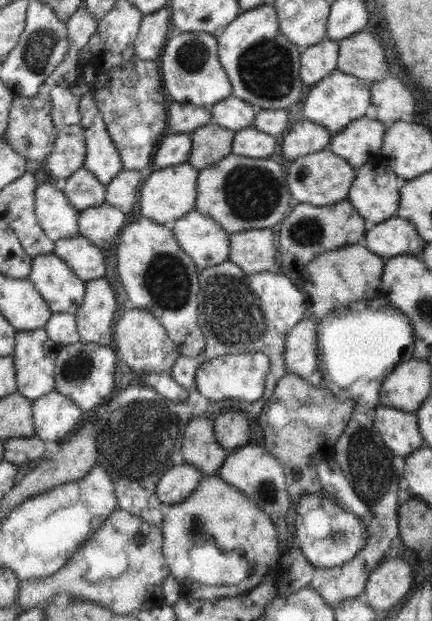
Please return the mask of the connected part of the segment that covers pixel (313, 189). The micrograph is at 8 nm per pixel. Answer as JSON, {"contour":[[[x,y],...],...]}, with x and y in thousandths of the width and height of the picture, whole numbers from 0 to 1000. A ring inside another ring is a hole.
{"contour":[[[757,240],[690,251],[676,261],[662,259],[657,271],[674,317],[692,327],[725,332],[757,332],[801,322],[822,285],[822,271],[803,258]]]}

